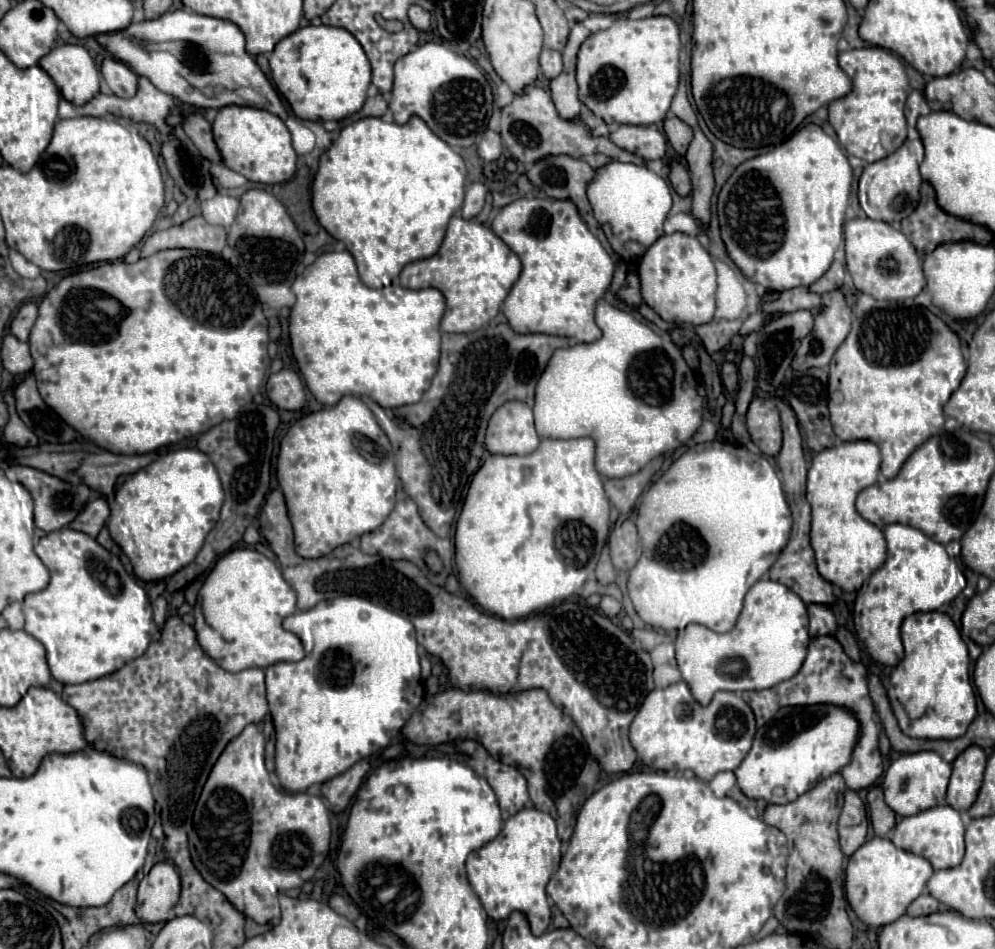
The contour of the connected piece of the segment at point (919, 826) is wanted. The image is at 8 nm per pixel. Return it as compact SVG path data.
M944 804L944 806L934 806L924 812L914 814L914 816L902 818L896 824L896 828L892 830L890 840L898 848L904 848L912 854L918 854L918 856L930 860L934 870L942 870L942 868L954 868L960 864L960 860L965 854L964 834L965 825L960 818L960 812L956 812L952 806Z

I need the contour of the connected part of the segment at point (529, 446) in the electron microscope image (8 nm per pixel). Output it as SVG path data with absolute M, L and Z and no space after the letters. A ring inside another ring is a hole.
M506 402L492 414L486 432L490 454L530 454L538 444L532 408L524 402Z

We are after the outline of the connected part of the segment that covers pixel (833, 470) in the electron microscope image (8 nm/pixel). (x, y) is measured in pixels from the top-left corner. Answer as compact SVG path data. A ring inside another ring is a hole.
M854 440L842 442L840 446L832 446L828 450L814 454L807 472L805 497L812 506L812 532L809 536L812 548L816 552L816 566L826 582L836 584L846 592L858 590L870 578L870 574L876 568L880 568L882 562L886 560L886 540L882 530L864 520L854 508L858 492L864 490L866 486L876 484L878 470L880 470L880 448L870 440Z

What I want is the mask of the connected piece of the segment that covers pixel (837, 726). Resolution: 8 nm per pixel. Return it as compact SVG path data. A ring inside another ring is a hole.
M816 704L800 708L794 718L772 720L756 732L752 750L744 762L734 770L736 784L744 796L752 800L766 800L770 804L794 802L800 794L808 792L822 774L840 772L848 762L852 748L858 740L858 720L852 712L830 706Z

